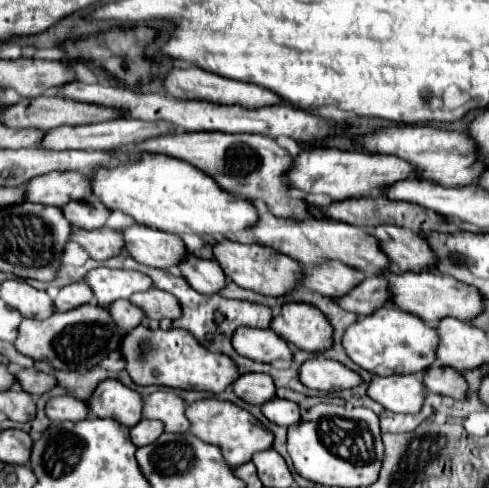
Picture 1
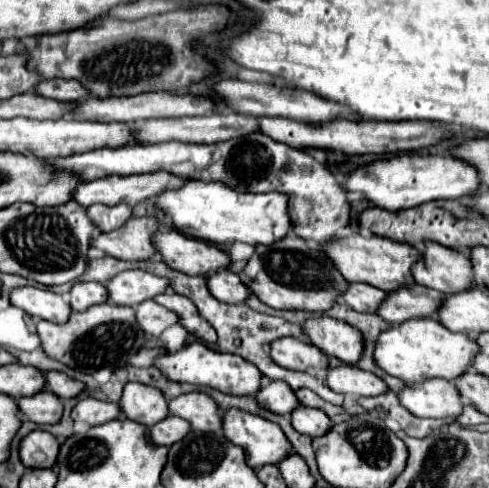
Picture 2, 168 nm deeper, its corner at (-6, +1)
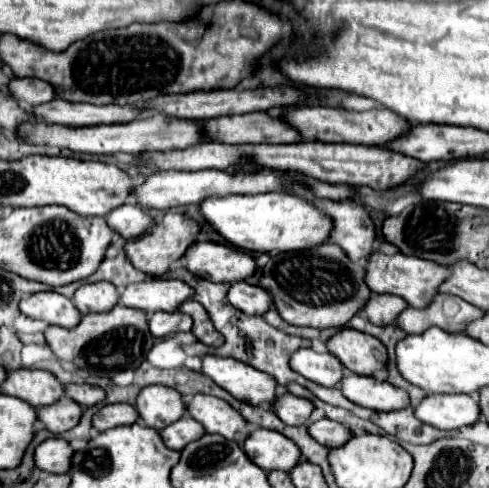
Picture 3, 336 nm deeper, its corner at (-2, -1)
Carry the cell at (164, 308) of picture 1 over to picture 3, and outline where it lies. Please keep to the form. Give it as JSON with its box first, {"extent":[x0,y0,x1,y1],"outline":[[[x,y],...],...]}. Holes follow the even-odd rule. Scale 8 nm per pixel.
{"extent":[179,300,223,346],"outline":[[[185,300],[179,306],[179,312],[189,314],[193,318],[193,328],[191,332],[197,336],[199,342],[207,344],[207,346],[219,346],[223,344],[223,336],[219,336],[219,332],[215,332],[205,308],[201,304],[195,304],[195,300]]]}

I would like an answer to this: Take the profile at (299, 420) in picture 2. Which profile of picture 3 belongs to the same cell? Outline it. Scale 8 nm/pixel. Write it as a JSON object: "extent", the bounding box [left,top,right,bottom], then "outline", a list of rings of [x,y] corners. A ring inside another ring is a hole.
{"extent":[307,418,351,448],"outline":[[[329,418],[317,420],[307,426],[311,438],[315,438],[319,444],[327,448],[337,448],[337,444],[345,444],[351,438],[351,432],[345,430],[339,422],[333,422]]]}

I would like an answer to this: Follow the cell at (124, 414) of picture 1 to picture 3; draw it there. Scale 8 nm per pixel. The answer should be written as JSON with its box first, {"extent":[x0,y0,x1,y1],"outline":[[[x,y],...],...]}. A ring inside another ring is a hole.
{"extent":[135,386,185,430],"outline":[[[145,386],[135,400],[135,410],[145,426],[163,430],[185,414],[185,402],[167,386]]]}

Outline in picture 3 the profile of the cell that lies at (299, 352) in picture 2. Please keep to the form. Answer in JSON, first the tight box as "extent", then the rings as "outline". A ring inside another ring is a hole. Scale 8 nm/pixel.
{"extent":[291,348,343,386],"outline":[[[313,348],[295,350],[291,354],[291,368],[307,380],[313,380],[323,386],[337,386],[343,376],[341,362],[333,354],[319,354]]]}

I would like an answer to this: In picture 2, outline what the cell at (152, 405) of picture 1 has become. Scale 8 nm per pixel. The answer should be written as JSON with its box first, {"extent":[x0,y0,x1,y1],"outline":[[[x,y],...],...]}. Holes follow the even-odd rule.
{"extent":[169,392,223,432],"outline":[[[191,392],[173,398],[169,402],[169,412],[189,420],[193,430],[199,432],[219,432],[223,426],[223,414],[217,402],[203,392]]]}

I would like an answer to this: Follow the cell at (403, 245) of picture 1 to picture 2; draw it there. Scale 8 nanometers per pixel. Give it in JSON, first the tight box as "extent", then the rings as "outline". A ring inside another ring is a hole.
{"extent":[413,242,473,294],"outline":[[[425,242],[423,258],[413,266],[417,284],[453,294],[473,286],[473,266],[467,252],[457,252],[435,242]]]}

